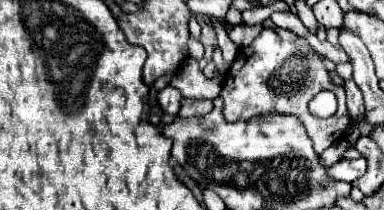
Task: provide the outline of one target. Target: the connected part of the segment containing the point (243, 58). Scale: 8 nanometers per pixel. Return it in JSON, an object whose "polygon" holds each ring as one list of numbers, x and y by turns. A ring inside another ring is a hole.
{"polygon":[[262,29,260,35,252,41,252,45,240,47,236,61,226,73,220,95,224,99,224,117,228,121,250,119,254,115,268,113,268,111,298,115,318,155,332,143,338,143,340,139,344,139,344,129,348,127,348,121,350,121,344,89,330,83,326,67,322,65,314,49,308,45,308,41,306,39,296,39,292,43,282,41,274,29],[324,89,332,91,338,97,338,111,328,119,314,117,308,111,308,101]]}

